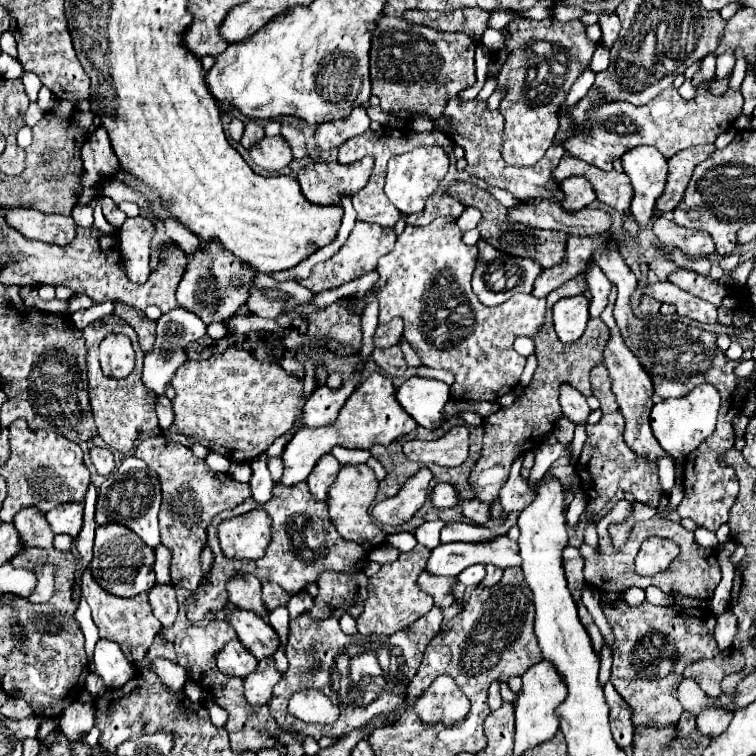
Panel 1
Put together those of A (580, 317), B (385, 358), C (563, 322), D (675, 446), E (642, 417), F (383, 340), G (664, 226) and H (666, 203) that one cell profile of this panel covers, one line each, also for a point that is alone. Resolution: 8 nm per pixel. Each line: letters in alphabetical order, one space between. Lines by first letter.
A C
B
D
E
F
G
H

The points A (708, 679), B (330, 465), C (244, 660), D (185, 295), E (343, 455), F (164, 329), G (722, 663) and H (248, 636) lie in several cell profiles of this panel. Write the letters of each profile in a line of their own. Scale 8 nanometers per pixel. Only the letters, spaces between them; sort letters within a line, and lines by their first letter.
A G
B
C
D
E
F
H

